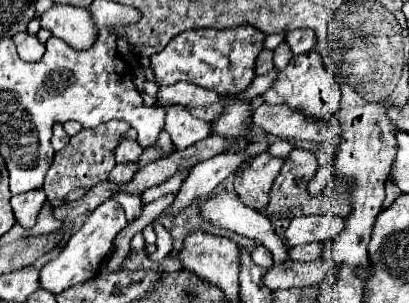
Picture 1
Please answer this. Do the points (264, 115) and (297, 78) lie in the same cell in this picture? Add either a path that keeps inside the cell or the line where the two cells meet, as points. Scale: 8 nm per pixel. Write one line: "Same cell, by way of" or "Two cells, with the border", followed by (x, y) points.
Two cells, with the border (265, 103), (270, 105), (286, 103), (286, 105), (290, 106), (294, 111), (299, 111), (303, 116), (305, 116), (305, 118), (326, 123), (337, 122)

